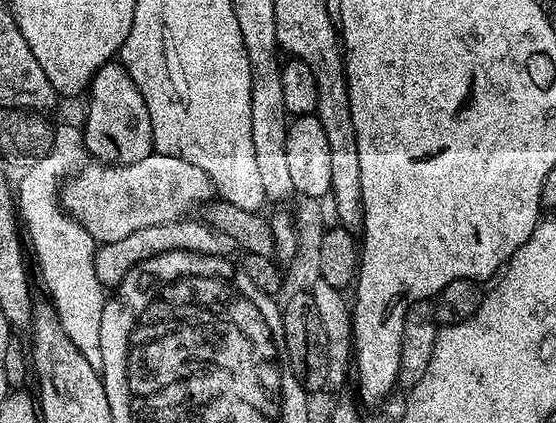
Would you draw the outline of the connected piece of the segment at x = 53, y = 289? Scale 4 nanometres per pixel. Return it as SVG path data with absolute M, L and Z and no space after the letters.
M71 122L58 124L53 130L52 150L28 165L22 171L24 174L19 186L17 182L17 218L26 241L27 238L31 241L39 278L51 297L49 302L59 317L61 328L72 336L98 336L101 332L105 288L94 271L97 243L89 232L85 232L85 228L81 228L79 221L63 209L59 201L61 183L80 165L79 150L81 154L83 149L82 129L76 123L75 126Z

